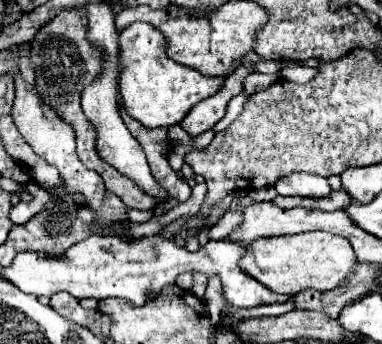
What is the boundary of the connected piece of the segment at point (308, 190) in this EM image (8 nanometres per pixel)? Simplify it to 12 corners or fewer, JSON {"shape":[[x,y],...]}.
{"shape":[[293,173],[275,183],[279,195],[329,197],[325,177]]}

